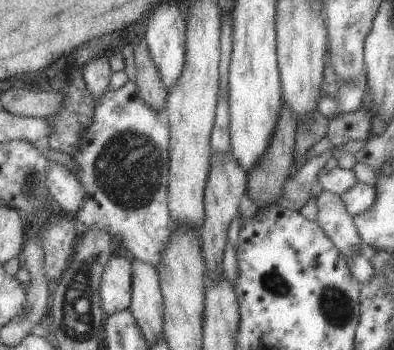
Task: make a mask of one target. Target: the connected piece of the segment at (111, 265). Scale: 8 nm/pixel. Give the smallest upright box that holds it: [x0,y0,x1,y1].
[99,255,131,316]

